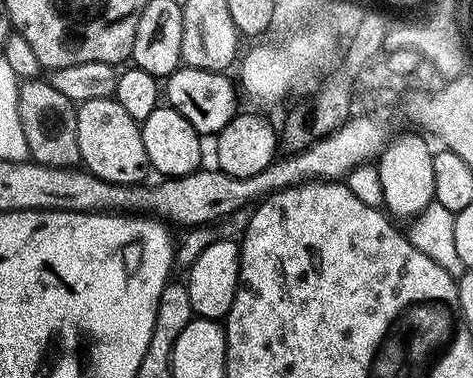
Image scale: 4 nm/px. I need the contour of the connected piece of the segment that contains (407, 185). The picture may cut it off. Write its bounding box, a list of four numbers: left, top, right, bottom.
[375,132,435,219]

